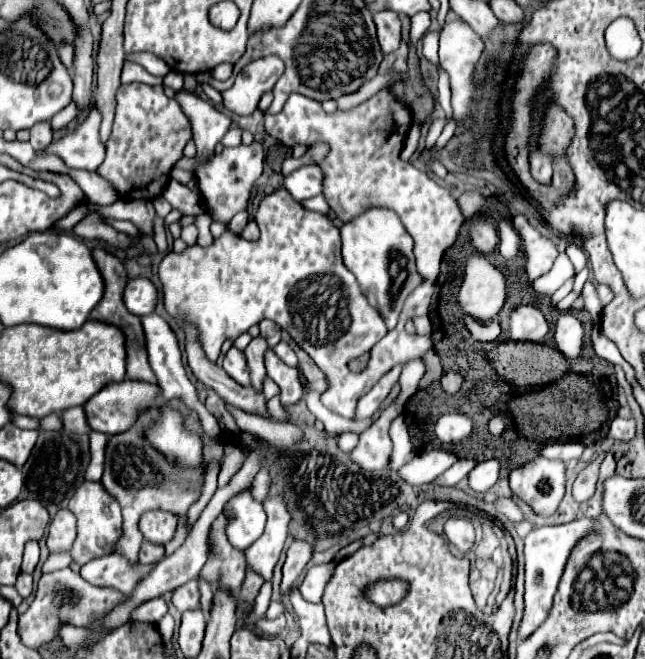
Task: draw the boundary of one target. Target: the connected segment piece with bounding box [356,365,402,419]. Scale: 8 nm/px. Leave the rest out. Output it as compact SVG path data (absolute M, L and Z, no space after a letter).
M396 365L392 371L388 371L360 401L358 401L358 409L356 409L356 419L364 419L364 417L372 417L382 403L386 401L386 397L390 395L394 383L400 377L400 369L402 365Z

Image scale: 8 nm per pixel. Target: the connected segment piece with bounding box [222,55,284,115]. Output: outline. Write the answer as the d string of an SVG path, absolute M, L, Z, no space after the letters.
M278 55L260 57L248 63L236 77L232 89L222 93L222 103L226 109L238 115L250 115L262 97L262 93L272 91L276 79L284 73L284 63Z

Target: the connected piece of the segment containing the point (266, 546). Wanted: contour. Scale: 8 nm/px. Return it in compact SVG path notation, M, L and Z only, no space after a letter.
M276 495L264 503L268 523L262 537L246 549L248 565L258 571L264 579L272 577L272 569L280 559L284 549L284 541L288 535L288 525L292 521L292 513L288 511L288 501L284 495Z

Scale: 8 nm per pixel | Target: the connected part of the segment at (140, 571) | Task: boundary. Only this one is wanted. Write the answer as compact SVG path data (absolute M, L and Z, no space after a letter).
M104 555L100 559L92 559L88 565L82 565L80 575L100 587L112 587L124 595L132 593L134 585L152 569L154 565L136 565L132 567L126 559L120 559L120 555Z

